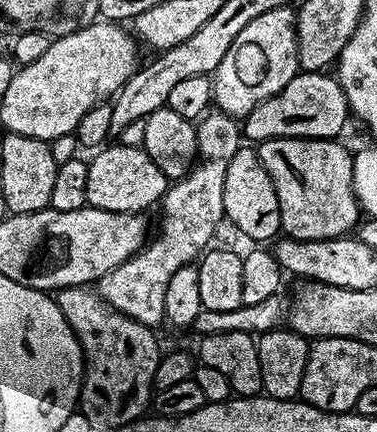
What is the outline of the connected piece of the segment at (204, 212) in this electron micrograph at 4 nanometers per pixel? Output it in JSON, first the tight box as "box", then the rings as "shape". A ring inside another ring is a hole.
{"box":[95,112,243,328],"shape":[[[209,112],[196,123],[197,158],[181,178],[176,179],[159,203],[161,227],[146,241],[145,247],[131,256],[119,268],[111,268],[95,284],[98,294],[109,309],[126,314],[131,320],[150,328],[165,322],[163,296],[167,284],[179,268],[196,263],[205,253],[217,225],[225,218],[223,183],[227,181],[227,167],[231,156],[243,144],[243,130],[238,119],[229,114]]]}

